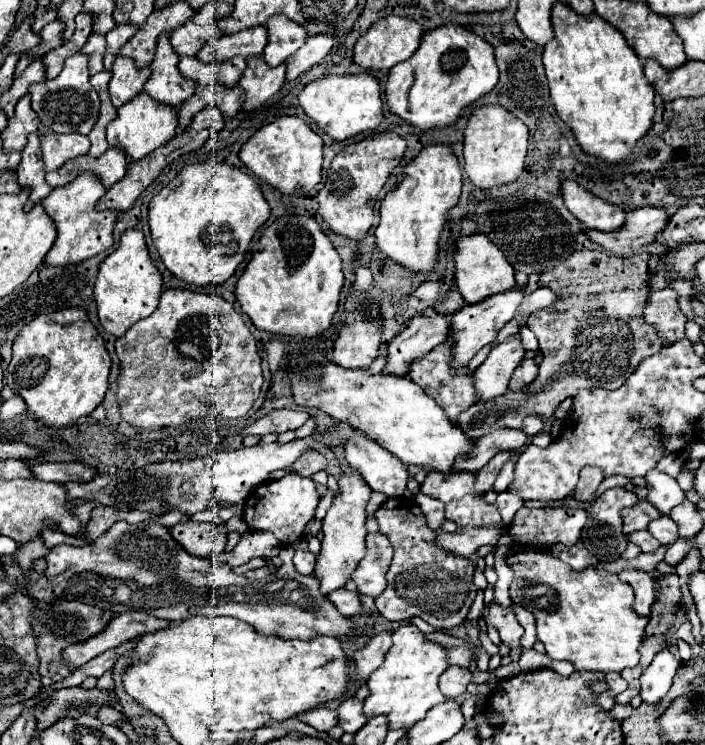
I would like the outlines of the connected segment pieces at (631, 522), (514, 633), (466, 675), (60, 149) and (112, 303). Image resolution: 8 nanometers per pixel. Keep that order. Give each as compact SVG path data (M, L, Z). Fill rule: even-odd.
M640 499L634 507L626 507L626 511L622 511L624 533L630 535L634 531L642 531L648 527L650 519L658 519L658 517L660 511L648 499Z
M494 603L494 605L490 605L488 609L482 611L482 617L488 625L494 625L498 629L500 639L502 639L504 645L508 645L510 649L522 649L520 647L520 637L522 637L524 629L516 621L516 617L510 609L502 609Z
M450 665L446 673L440 677L440 691L446 697L458 697L466 691L466 687L472 683L472 673L466 667Z
M46 133L46 135L40 137L40 143L42 143L46 171L56 171L68 159L84 155L90 149L88 137L78 135L78 133L64 133L64 135Z
M140 229L124 231L118 249L102 261L94 287L94 297L102 327L112 335L122 337L126 329L130 329L136 321L156 311L160 293L162 293L162 275L150 259L144 233Z

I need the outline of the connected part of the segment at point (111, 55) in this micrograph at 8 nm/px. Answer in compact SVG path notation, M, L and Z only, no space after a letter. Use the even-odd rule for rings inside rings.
M120 23L116 25L112 31L106 33L106 39L108 39L108 47L106 47L106 57L104 57L104 69L110 71L114 59L116 59L116 53L120 51L120 47L138 31L138 27L134 27L132 23Z

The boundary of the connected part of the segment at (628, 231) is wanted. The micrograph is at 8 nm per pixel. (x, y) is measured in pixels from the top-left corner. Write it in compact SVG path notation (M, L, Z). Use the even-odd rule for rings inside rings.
M640 207L626 215L626 223L618 231L590 231L582 227L582 233L590 237L590 241L602 245L608 251L614 251L618 257L634 255L638 247L652 243L658 233L666 227L668 217L664 209L656 207Z

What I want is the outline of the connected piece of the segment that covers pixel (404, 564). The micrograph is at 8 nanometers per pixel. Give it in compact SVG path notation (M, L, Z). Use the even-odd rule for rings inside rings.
M408 497L386 499L376 511L380 531L388 535L394 547L394 559L386 573L386 591L374 599L376 609L388 621L406 623L412 617L428 621L436 629L450 629L462 625L468 617L470 605L476 597L476 587L472 583L474 563L460 555L450 555L434 543L434 531L428 527L418 503ZM394 589L408 589L408 595L394 593Z

